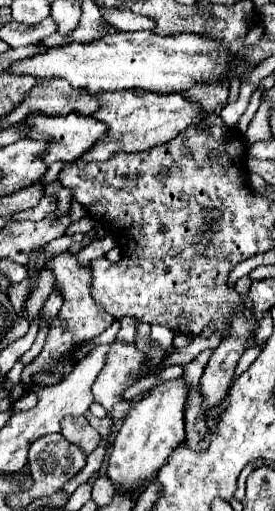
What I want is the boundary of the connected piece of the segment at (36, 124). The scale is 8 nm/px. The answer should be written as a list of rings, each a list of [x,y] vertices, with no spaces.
[[[28,115],[28,119],[24,119],[24,123],[28,123],[28,127],[32,127],[32,131],[28,131],[28,139],[36,139],[36,141],[46,141],[48,143],[48,151],[44,151],[44,163],[52,165],[54,161],[64,161],[64,163],[72,163],[78,157],[82,157],[104,133],[106,127],[104,123],[96,121],[94,117],[84,117],[84,115],[60,115],[60,117],[50,117],[50,115]]]

